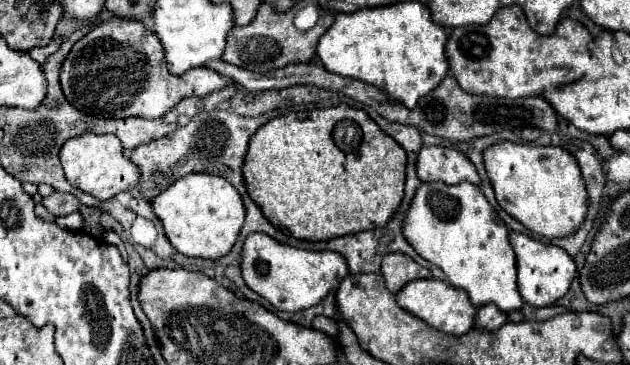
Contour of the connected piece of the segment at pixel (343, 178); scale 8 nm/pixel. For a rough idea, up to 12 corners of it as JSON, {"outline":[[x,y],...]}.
{"outline":[[362,109],[276,117],[244,179],[322,241],[388,225],[406,153]]}

